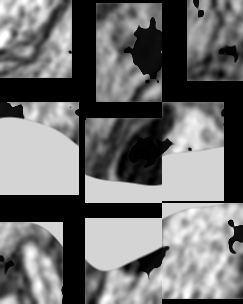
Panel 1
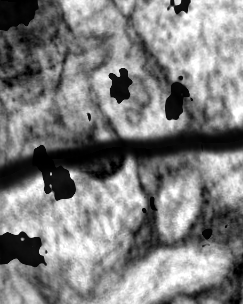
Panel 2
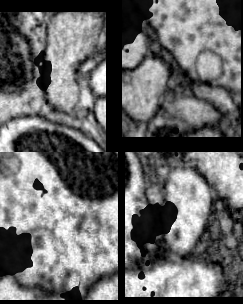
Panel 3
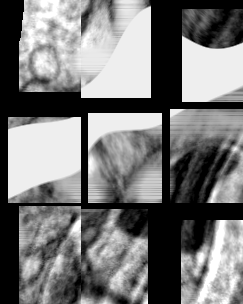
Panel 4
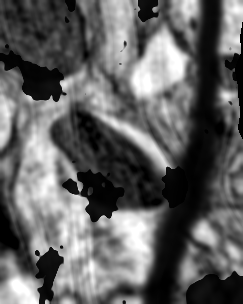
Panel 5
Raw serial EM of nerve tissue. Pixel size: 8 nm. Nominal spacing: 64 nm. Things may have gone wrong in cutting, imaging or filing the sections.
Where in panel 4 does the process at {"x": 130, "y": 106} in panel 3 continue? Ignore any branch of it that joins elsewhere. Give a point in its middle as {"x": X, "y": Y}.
{"x": 121, "y": 146}

